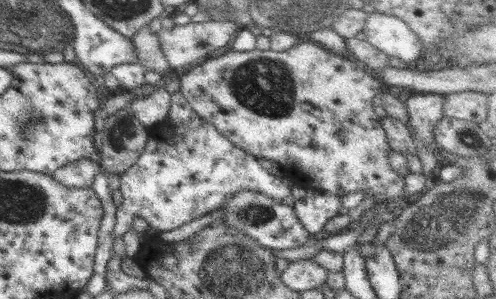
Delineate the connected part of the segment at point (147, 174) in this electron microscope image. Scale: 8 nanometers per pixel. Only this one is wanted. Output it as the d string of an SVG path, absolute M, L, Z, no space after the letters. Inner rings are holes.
M179 92L170 95L168 113L163 121L146 126L146 130L148 141L142 153L119 175L122 203L115 209L113 238L123 236L134 217L144 219L154 229L154 236L172 231L220 210L224 201L240 191L262 193L275 201L291 195L291 182L287 185L281 178L266 172L255 157L230 143L209 121L200 119Z

